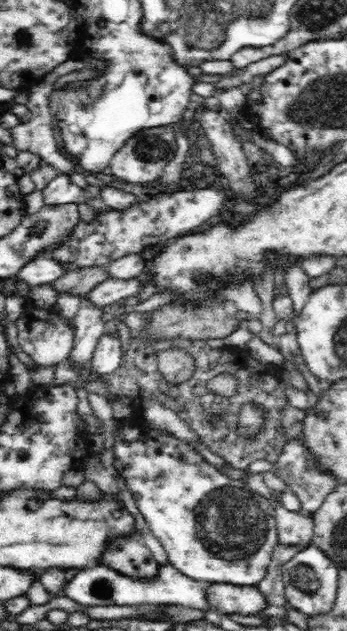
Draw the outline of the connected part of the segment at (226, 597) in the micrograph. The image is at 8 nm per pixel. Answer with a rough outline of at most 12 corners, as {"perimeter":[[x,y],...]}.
{"perimeter":[[209,584],[209,607],[223,614],[259,615],[256,586]]}

